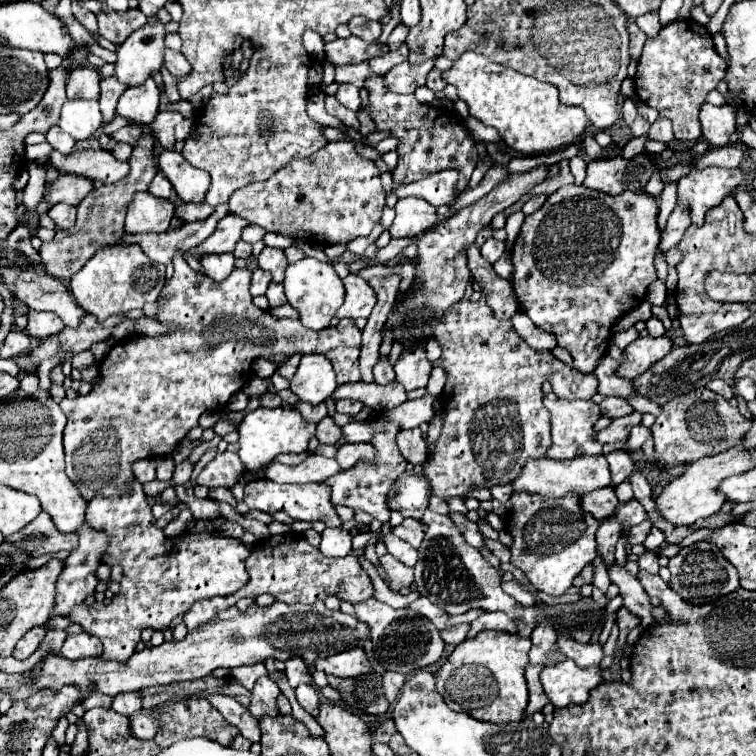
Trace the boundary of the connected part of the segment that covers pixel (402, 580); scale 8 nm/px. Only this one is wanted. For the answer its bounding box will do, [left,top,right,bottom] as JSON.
[380,554,414,592]

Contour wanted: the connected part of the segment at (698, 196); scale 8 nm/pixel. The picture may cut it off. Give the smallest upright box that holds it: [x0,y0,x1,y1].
[678,168,744,226]

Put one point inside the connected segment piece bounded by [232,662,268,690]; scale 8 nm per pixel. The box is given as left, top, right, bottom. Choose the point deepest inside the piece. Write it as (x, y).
(246, 675)

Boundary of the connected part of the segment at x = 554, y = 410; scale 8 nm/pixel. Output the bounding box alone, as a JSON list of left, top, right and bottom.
[544,394,602,460]

